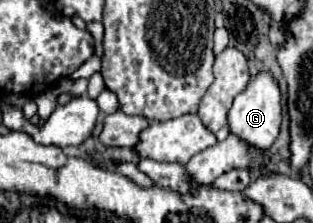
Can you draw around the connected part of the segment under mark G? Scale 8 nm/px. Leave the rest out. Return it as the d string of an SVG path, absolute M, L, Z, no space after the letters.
M261 72L259 76L251 78L245 92L241 92L227 114L227 126L229 132L237 138L243 138L249 146L255 146L255 150L267 150L279 136L279 124L281 124L281 92L275 82L275 78L269 72Z

